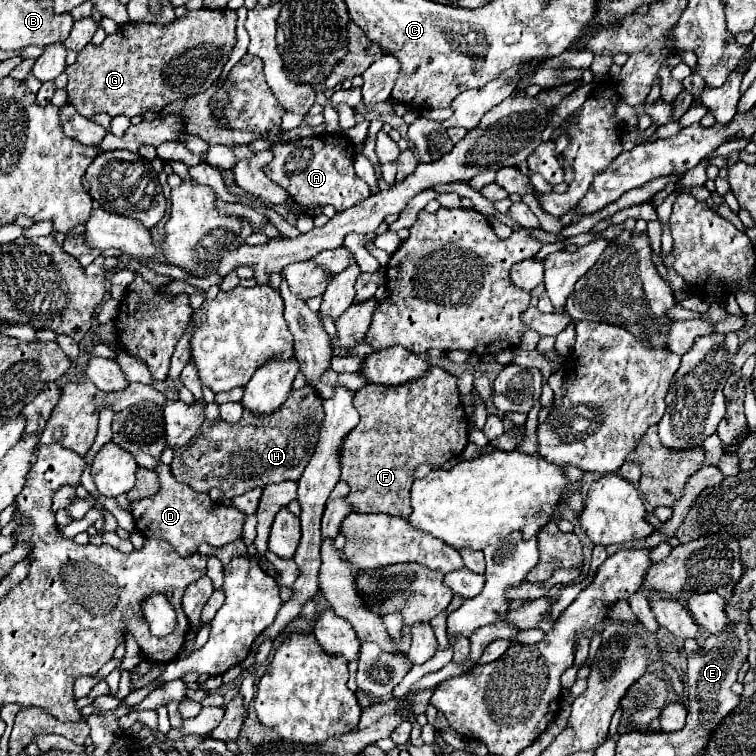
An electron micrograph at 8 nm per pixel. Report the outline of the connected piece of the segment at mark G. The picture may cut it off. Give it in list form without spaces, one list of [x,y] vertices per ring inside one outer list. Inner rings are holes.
[[[200,8],[188,12],[184,18],[176,18],[170,24],[148,24],[148,22],[126,22],[118,32],[106,36],[100,46],[88,44],[78,52],[78,60],[70,66],[70,80],[66,86],[68,100],[86,118],[98,112],[110,116],[144,116],[148,110],[162,110],[170,102],[186,100],[206,92],[220,76],[228,56],[236,44],[236,12],[234,10],[208,10]]]

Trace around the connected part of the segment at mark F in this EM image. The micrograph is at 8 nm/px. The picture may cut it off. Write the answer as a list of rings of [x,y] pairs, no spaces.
[[[430,368],[428,376],[424,376],[424,380],[418,380],[416,384],[366,384],[356,392],[354,406],[360,414],[360,422],[350,430],[340,448],[340,480],[350,486],[346,502],[354,512],[382,512],[390,516],[410,518],[410,488],[414,482],[416,466],[430,464],[434,470],[438,470],[444,462],[460,456],[468,444],[468,420],[460,402],[456,376],[444,372],[442,368]]]

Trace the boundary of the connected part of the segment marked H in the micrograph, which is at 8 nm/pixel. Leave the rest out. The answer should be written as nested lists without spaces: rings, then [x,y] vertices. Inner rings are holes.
[[[304,386],[292,390],[280,410],[268,418],[244,412],[238,424],[218,420],[206,426],[192,444],[172,460],[172,474],[176,480],[196,488],[198,492],[220,488],[226,498],[236,498],[252,488],[262,488],[264,484],[300,480],[318,442],[324,420],[322,402],[324,400],[310,386]]]

